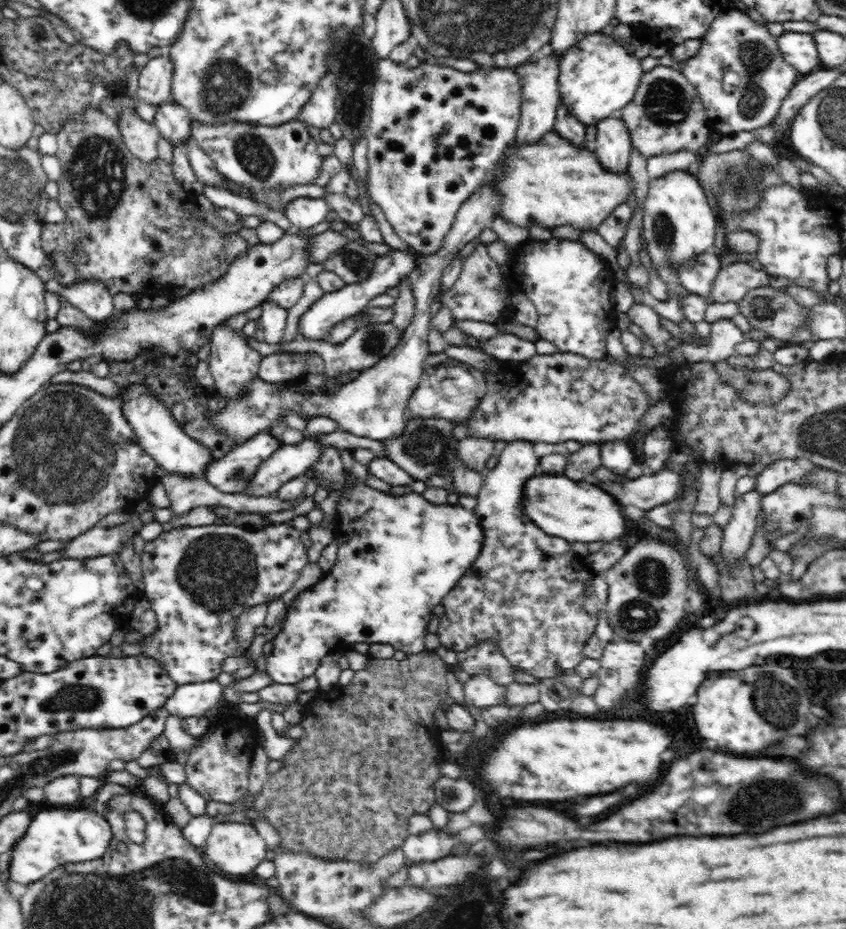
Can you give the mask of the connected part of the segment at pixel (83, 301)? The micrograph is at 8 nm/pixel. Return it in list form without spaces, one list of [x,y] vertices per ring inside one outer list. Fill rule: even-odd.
[[[100,279],[78,282],[70,287],[55,288],[56,294],[62,295],[72,306],[80,309],[94,322],[107,321],[116,312],[113,308],[112,295],[106,289],[104,281]]]

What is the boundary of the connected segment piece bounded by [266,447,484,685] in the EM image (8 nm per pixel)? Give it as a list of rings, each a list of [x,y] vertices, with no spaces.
[[[324,447],[322,456],[317,464],[310,468],[303,477],[315,478],[319,482],[319,487],[324,486],[328,488],[329,492],[342,491],[344,496],[338,500],[336,504],[336,514],[339,516],[336,522],[336,528],[333,531],[333,540],[338,545],[338,554],[336,564],[318,580],[314,585],[308,589],[304,589],[298,593],[296,598],[286,606],[286,619],[282,624],[282,629],[272,640],[272,652],[267,657],[266,673],[272,679],[272,683],[278,684],[291,684],[298,683],[307,676],[312,676],[318,668],[320,659],[334,649],[341,648],[342,650],[348,649],[354,643],[366,644],[391,644],[395,650],[402,650],[407,655],[419,653],[424,649],[424,638],[428,634],[428,623],[435,617],[433,608],[436,604],[442,602],[442,598],[448,594],[459,583],[459,580],[464,576],[464,573],[472,566],[472,562],[478,558],[480,550],[482,550],[482,542],[484,542],[484,531],[480,525],[480,519],[476,517],[474,510],[464,508],[460,504],[451,505],[446,502],[444,504],[432,504],[428,502],[421,494],[410,492],[403,495],[392,495],[377,489],[369,488],[361,480],[354,486],[348,487],[346,485],[346,478],[348,473],[344,469],[340,453],[336,447]]]

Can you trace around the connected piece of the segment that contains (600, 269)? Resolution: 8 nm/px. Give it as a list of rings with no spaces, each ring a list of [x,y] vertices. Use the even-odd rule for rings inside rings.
[[[553,236],[546,241],[529,239],[517,248],[519,291],[528,296],[538,310],[538,339],[554,343],[560,353],[605,359],[608,356],[608,333],[615,328],[618,315],[611,302],[611,290],[618,282],[614,269],[579,238]]]

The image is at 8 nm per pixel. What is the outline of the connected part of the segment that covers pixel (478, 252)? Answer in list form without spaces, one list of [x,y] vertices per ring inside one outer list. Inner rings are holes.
[[[479,244],[475,250],[463,260],[462,272],[458,280],[443,292],[441,302],[450,309],[450,314],[455,322],[460,320],[474,320],[498,324],[507,320],[509,306],[506,292],[508,276],[501,270],[501,265],[496,263],[488,254],[487,245]]]

